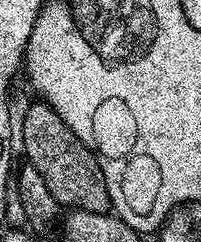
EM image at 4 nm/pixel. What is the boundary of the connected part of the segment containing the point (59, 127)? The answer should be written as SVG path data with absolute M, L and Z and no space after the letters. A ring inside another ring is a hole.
M40 101L30 102L27 117L23 117L23 141L20 146L25 150L24 158L35 165L43 181L47 181L51 197L55 197L62 208L87 213L106 213L110 210L107 181L103 177L100 158L77 140L55 109Z

